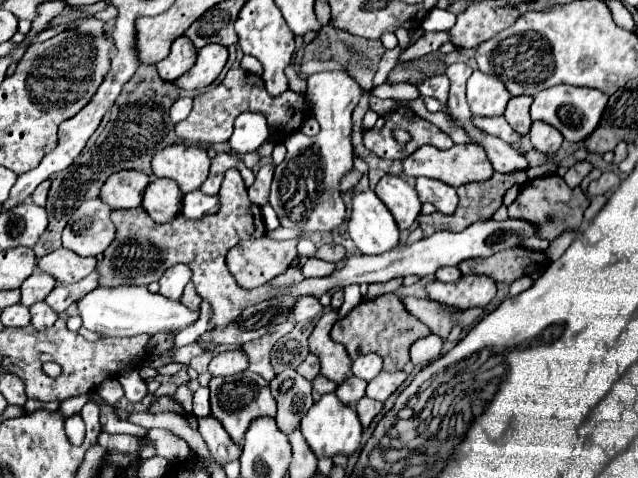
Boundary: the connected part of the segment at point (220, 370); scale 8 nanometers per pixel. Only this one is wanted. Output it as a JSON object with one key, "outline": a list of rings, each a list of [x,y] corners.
{"outline":[[[230,350],[230,352],[222,352],[216,354],[208,366],[212,376],[234,376],[240,374],[248,368],[248,358],[242,350]]]}

